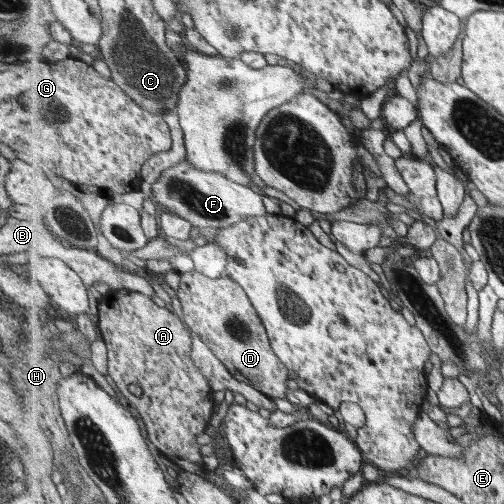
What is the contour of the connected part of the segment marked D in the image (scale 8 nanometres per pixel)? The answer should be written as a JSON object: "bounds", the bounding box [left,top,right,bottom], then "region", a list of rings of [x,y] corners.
{"bounds":[178,270,290,399],"region":[[[197,270],[181,274],[178,299],[182,306],[182,315],[185,324],[191,330],[197,340],[207,344],[211,351],[223,364],[225,368],[237,379],[247,385],[253,386],[255,390],[263,392],[271,399],[285,399],[285,395],[290,392],[287,388],[289,380],[289,369],[277,357],[273,351],[272,343],[268,338],[266,327],[261,321],[252,300],[246,290],[231,276],[213,278]]]}

